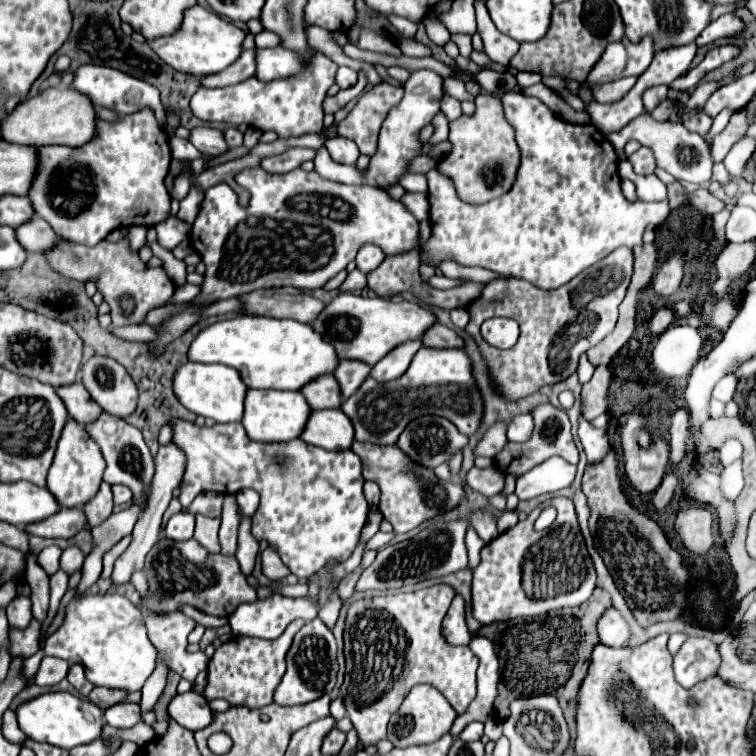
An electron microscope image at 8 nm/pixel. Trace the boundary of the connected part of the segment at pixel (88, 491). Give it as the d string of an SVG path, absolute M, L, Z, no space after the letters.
M68 418L60 434L58 446L56 446L54 462L48 472L48 490L54 494L58 504L62 504L64 508L84 506L98 492L98 486L102 482L102 472L104 472L104 458L102 458L100 448L88 436L82 424Z

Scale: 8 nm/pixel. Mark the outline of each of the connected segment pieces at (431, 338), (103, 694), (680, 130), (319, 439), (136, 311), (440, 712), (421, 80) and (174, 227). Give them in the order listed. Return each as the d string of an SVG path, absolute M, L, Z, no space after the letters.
M436 324L436 328L424 334L422 346L426 348L464 348L464 340L452 328Z
M94 688L88 696L96 706L100 706L102 710L122 702L126 698L126 692L124 690L110 690L110 688Z
M650 114L638 116L632 124L622 128L620 132L608 134L608 140L612 142L612 146L616 150L624 148L624 144L632 138L636 138L642 146L650 148L654 158L656 158L656 166L670 172L676 180L684 180L684 182L692 182L692 184L700 184L700 186L710 184L712 154L710 154L710 144L704 140L704 136L690 132L680 122L656 122Z
M312 410L312 416L308 420L308 432L302 434L302 440L324 450L348 450L354 442L354 426L342 410Z
M64 240L52 254L46 254L46 260L56 268L62 276L72 276L76 280L86 282L88 278L98 278L98 290L104 294L104 300L110 306L112 326L130 326L130 324L144 324L146 314L154 308L168 306L174 294L174 282L168 278L164 268L148 268L138 254L128 250L126 240L116 244L104 240L98 246L80 246Z
M418 684L410 690L410 694L406 696L406 700L402 702L402 706L392 714L390 724L388 724L388 734L386 738L396 746L396 748L404 748L404 746L416 746L416 744L430 744L436 742L438 738L442 738L444 734L450 732L454 720L456 720L456 710L452 708L452 704L444 698L444 694L440 694L434 686L430 684Z
M414 70L410 74L410 78L404 82L404 98L400 100L398 106L394 106L380 130L380 138L378 138L378 148L374 152L374 156L370 158L370 164L366 170L360 170L358 166L344 166L338 164L330 158L328 150L322 146L314 158L314 170L326 178L326 180L334 180L334 182L342 182L342 184L350 184L350 186L374 186L380 190L388 190L390 186L398 184L400 178L404 174L408 174L408 166L410 162L422 154L424 142L420 140L420 130L424 126L428 126L434 116L440 112L440 100L442 100L444 92L442 92L442 78L432 72L432 70Z
M170 216L162 224L156 224L158 232L158 244L166 250L174 250L184 238L190 236L190 224L178 220L176 216Z

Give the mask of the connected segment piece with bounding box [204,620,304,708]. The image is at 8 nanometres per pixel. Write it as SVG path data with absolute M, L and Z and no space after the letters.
M294 620L286 630L284 636L276 640L260 640L252 636L234 636L224 642L214 656L210 658L208 668L208 684L204 688L204 696L208 700L224 698L232 706L246 706L246 708L264 708L272 702L272 694L276 684L282 680L286 672L286 652L296 636L296 632L304 626L304 620Z

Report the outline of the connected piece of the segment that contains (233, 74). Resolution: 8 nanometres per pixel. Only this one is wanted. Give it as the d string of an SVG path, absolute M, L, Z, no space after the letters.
M256 48L244 50L242 56L232 66L228 66L224 72L204 76L200 80L202 80L202 86L206 86L206 88L220 88L220 86L244 82L244 80L252 78L254 74L256 74Z

